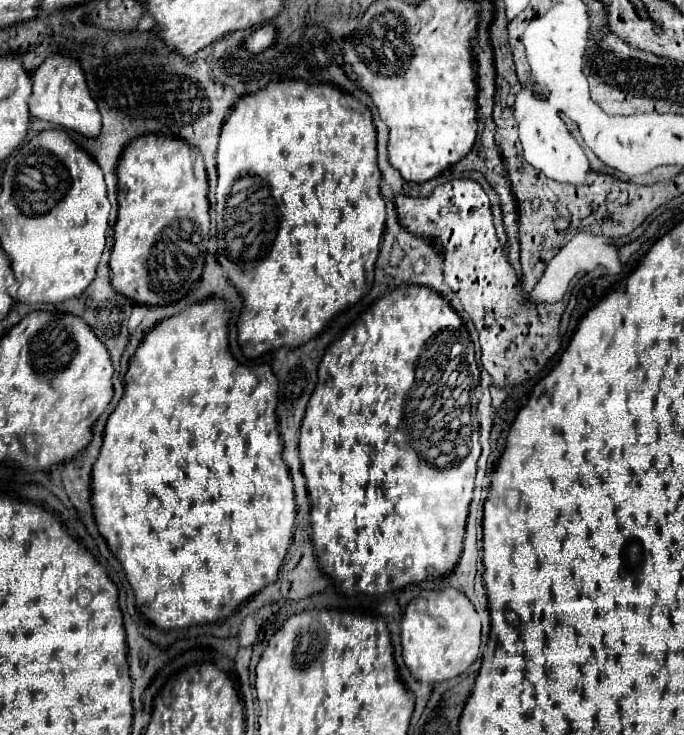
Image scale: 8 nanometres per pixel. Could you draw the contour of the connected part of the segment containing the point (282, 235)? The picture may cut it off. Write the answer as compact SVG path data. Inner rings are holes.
M281 80L267 84L253 96L243 96L235 106L229 118L223 124L219 150L217 150L217 262L225 270L227 280L235 286L243 298L243 308L237 320L237 342L245 358L259 358L269 350L279 350L283 346L299 348L319 332L341 312L355 306L373 284L375 260L379 254L379 244L385 230L385 202L379 194L381 172L377 168L377 132L373 126L371 112L357 102L351 94L343 94L331 84L309 86L301 80Z

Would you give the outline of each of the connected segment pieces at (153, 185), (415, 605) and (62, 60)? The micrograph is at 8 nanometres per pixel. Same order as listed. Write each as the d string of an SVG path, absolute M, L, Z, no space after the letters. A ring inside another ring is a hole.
M145 134L131 140L121 154L119 168L119 214L113 232L111 250L111 288L129 296L133 304L165 306L179 302L199 282L205 266L209 242L209 200L207 200L207 172L203 156L181 138L167 138L161 134Z
M441 590L441 592L421 592L417 600L413 600L405 616L401 620L401 648L403 648L403 660L409 668L411 676L419 682L427 684L441 684L445 680L451 680L459 674L463 674L479 656L479 644L481 644L481 620L473 608L473 604L457 590Z
M49 56L33 74L33 94L29 98L29 114L37 120L51 122L55 126L75 130L85 138L97 138L101 132L101 116L97 104L89 96L85 74L77 60L67 56Z

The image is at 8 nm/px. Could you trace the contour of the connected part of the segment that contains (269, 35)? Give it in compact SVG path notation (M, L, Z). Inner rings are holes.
M265 24L265 26L261 26L257 32L253 32L253 34L245 40L245 48L247 48L249 52L259 54L259 52L263 52L265 48L269 48L269 46L275 44L275 36L277 36L275 26L273 26L273 24Z

